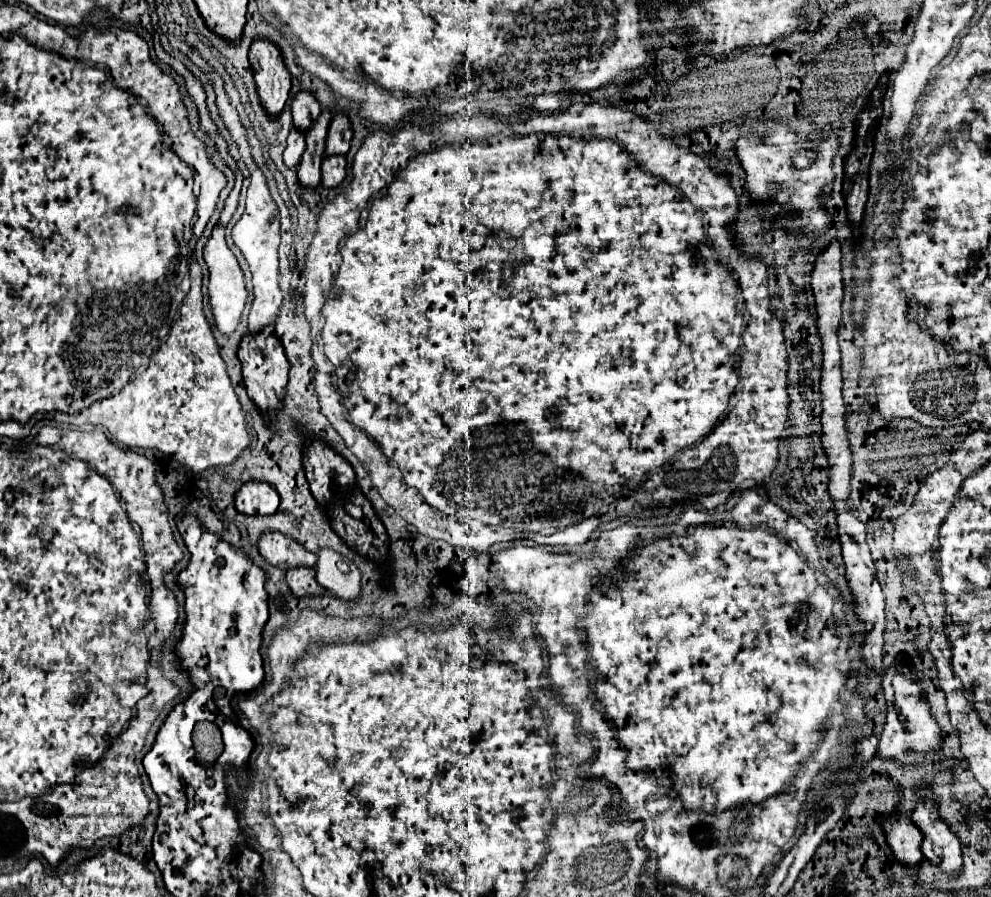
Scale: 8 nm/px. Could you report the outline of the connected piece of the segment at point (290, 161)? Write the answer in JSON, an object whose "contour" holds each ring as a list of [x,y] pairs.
{"contour":[[[293,128],[291,134],[289,134],[289,138],[287,138],[287,148],[283,152],[285,166],[289,170],[297,170],[297,164],[299,164],[303,152],[305,152],[305,136]]]}

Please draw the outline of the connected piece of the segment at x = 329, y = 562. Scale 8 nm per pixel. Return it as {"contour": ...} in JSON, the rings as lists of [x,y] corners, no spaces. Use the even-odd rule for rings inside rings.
{"contour":[[[321,550],[317,556],[317,582],[339,600],[357,600],[361,594],[357,566],[333,550]]]}

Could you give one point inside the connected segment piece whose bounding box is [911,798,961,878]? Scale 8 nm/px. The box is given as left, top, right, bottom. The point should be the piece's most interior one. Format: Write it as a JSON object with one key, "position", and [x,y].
{"position":[939,846]}

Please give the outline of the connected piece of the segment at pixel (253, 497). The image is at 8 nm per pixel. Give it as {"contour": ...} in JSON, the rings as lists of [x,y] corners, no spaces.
{"contour":[[[249,482],[235,494],[235,508],[247,516],[273,516],[279,508],[279,494],[265,482]]]}

